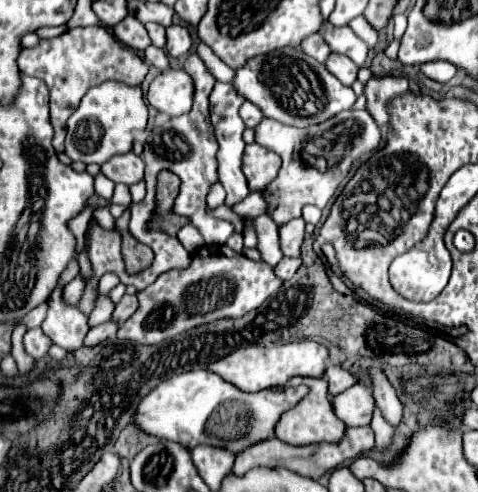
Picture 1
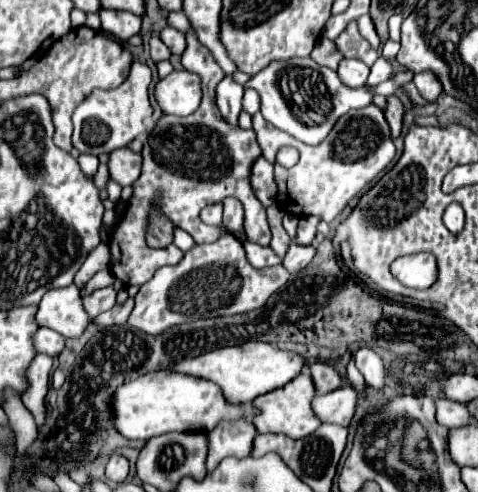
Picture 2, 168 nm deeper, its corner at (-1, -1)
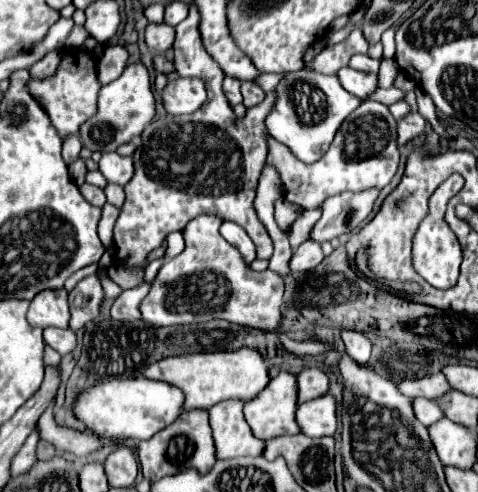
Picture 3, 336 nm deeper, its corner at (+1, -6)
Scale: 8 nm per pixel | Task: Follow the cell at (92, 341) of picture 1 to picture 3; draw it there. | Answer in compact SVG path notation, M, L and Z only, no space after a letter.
M144 282L140 284L138 288L132 288L132 290L124 290L112 304L110 308L110 316L114 320L120 320L120 322L128 322L128 320L140 320L140 302L146 298L150 290L150 284Z

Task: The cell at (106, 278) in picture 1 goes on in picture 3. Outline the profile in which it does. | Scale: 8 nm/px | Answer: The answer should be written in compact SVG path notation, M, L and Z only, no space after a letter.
M96 274L82 278L76 288L70 292L70 330L80 330L86 322L94 320L100 314L100 306L104 300L104 290Z

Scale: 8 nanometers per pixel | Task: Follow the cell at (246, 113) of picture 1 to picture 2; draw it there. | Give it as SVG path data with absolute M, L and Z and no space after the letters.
M246 91L246 93L244 93L244 111L246 111L248 115L254 115L254 113L258 113L258 109L260 109L258 93L256 93L256 91Z

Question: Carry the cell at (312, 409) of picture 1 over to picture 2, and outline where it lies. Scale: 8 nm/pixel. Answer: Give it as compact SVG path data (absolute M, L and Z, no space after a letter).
M302 373L296 379L292 379L290 383L286 383L284 387L256 397L252 403L254 403L254 407L258 407L262 411L262 415L258 415L258 419L254 419L258 433L284 433L292 439L304 439L304 437L312 435L322 425L322 421L318 419L318 415L312 409L314 395L316 395L316 389L314 389L314 381L310 377L310 373Z

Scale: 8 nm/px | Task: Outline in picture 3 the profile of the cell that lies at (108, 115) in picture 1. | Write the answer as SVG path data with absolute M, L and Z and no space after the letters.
M142 62L128 64L122 76L100 90L98 112L80 126L80 138L86 148L92 152L114 152L120 144L130 142L134 136L140 136L144 126L156 114L156 100L150 86L150 74Z

